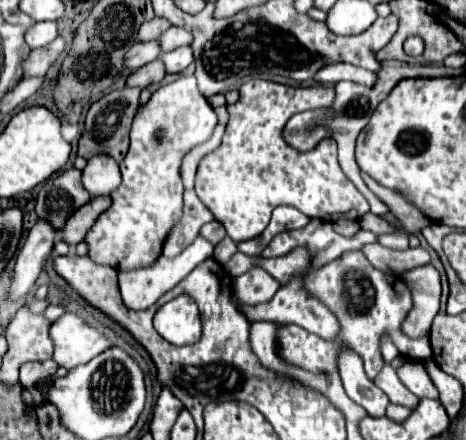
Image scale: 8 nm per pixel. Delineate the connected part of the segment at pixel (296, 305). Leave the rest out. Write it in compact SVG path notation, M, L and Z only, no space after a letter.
M303 276L293 278L289 284L285 284L283 288L277 291L273 296L273 300L269 300L269 304L259 304L259 306L241 306L239 302L233 300L233 304L237 306L237 310L243 310L245 318L251 322L259 322L259 320L269 320L269 322L277 322L277 324L297 324L313 334L319 334L325 340L333 340L339 332L339 324L337 318L317 300L313 300L311 296L307 296L307 292L303 290Z

